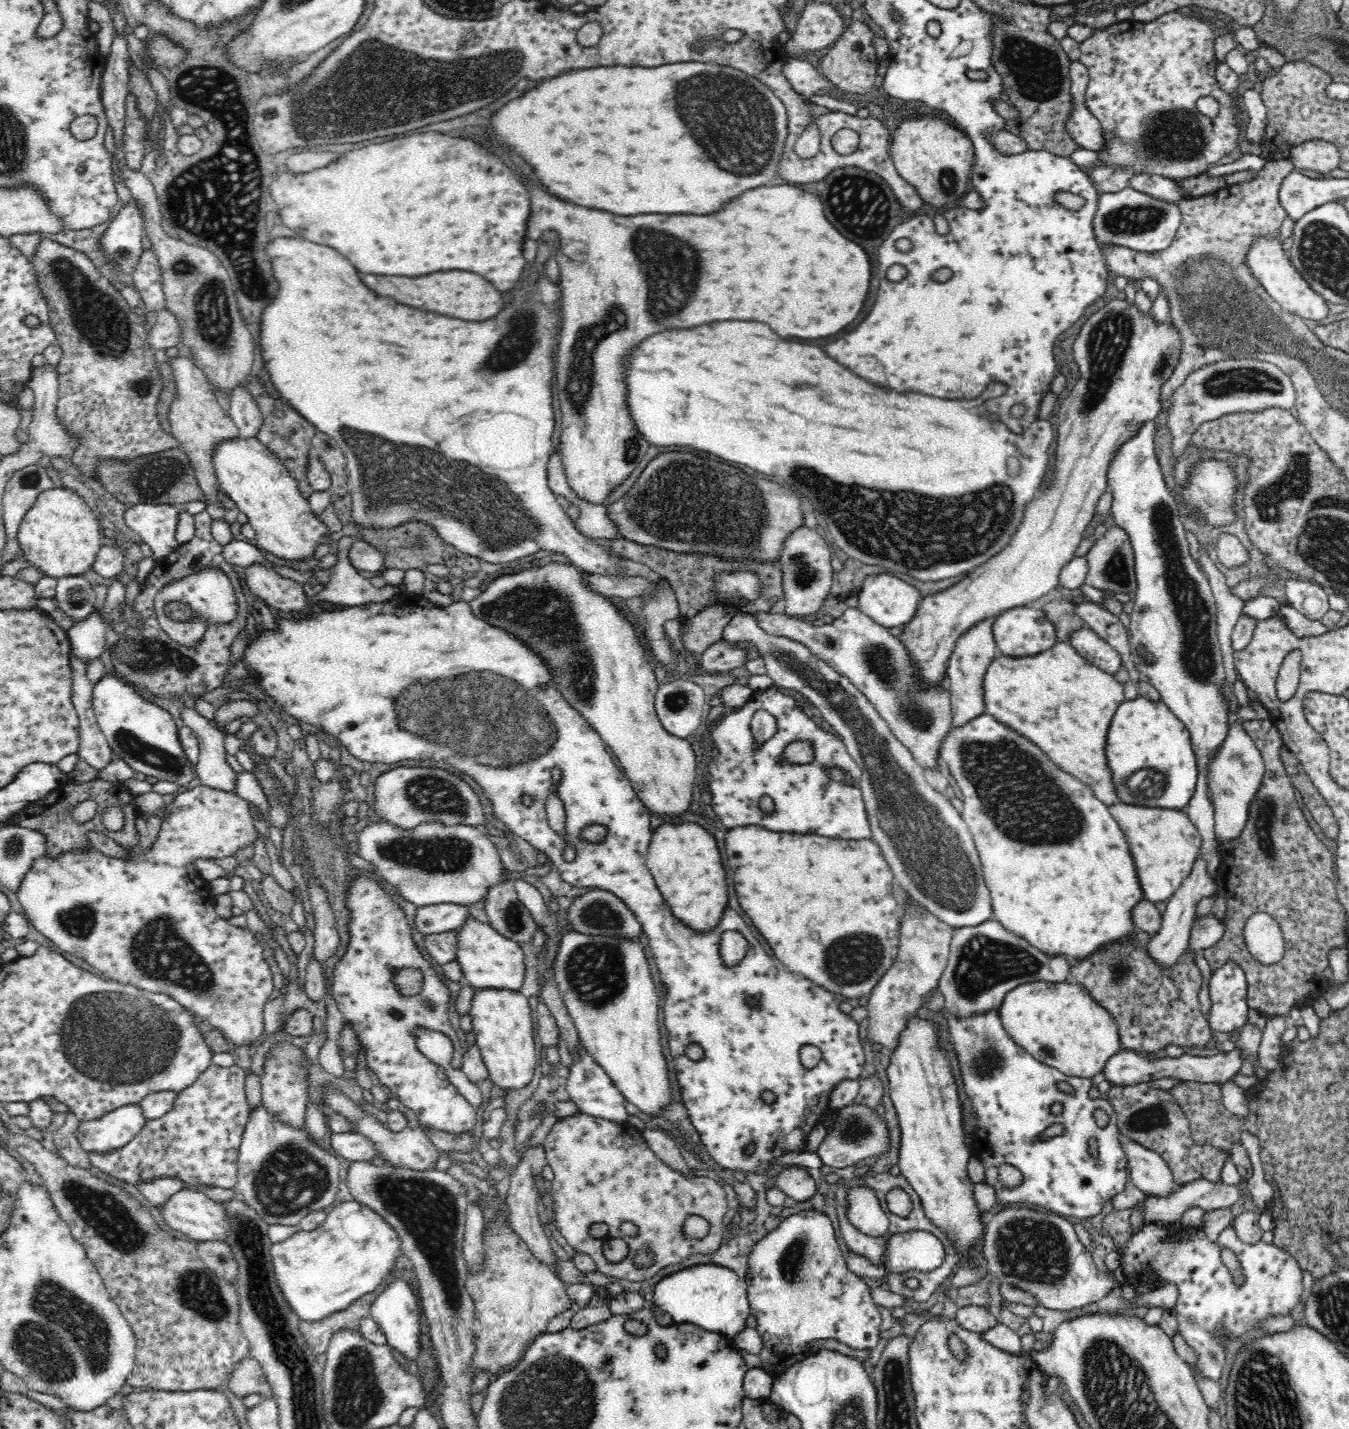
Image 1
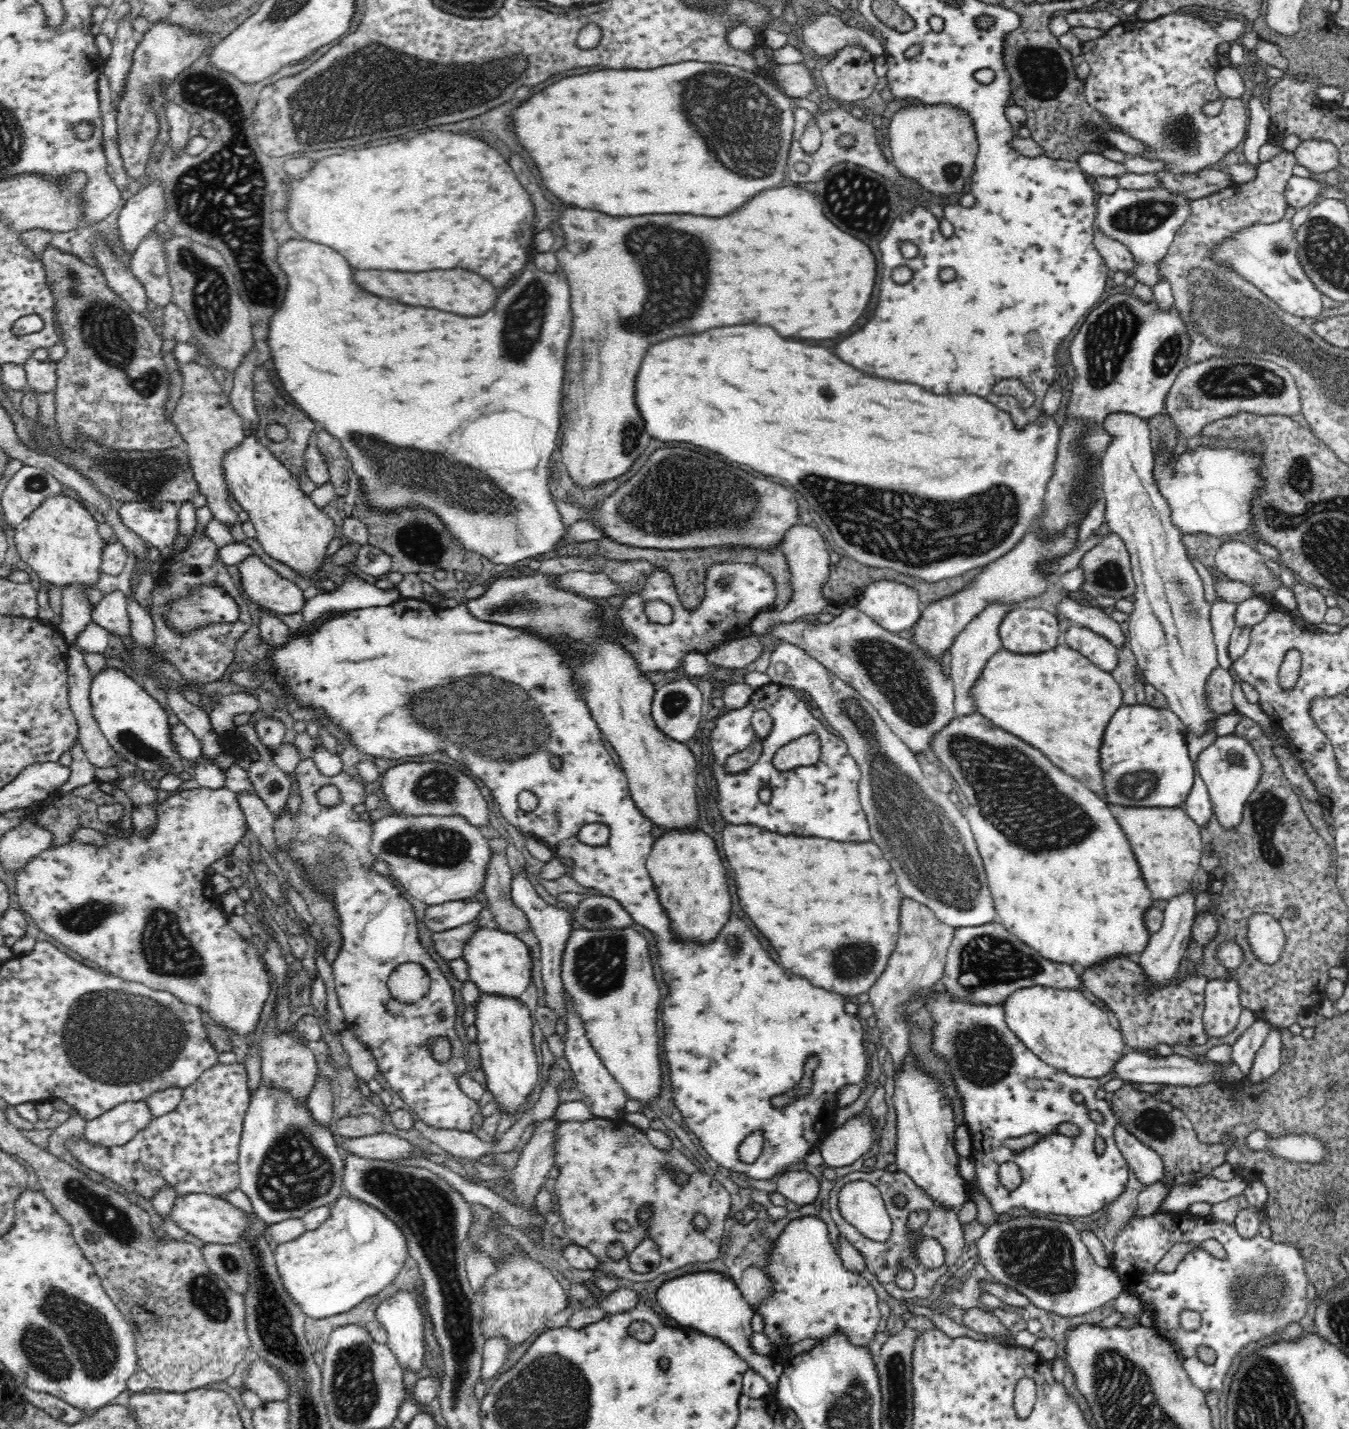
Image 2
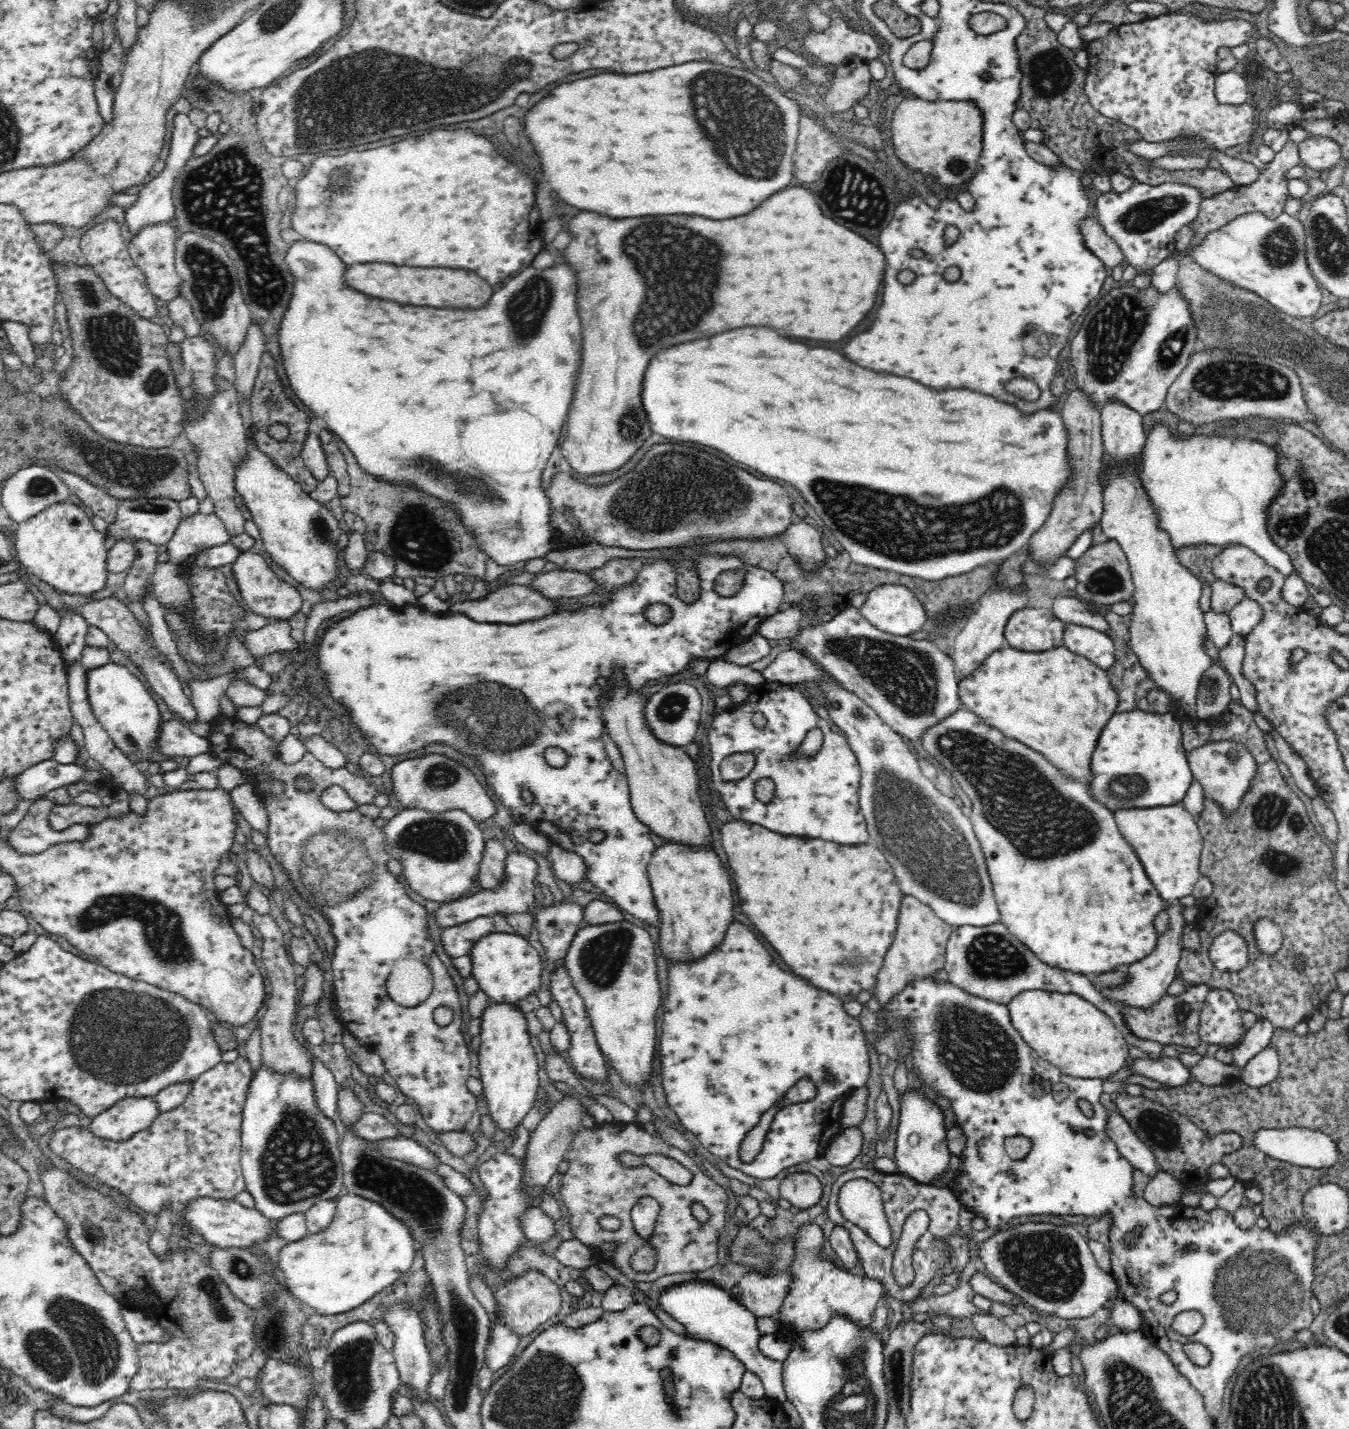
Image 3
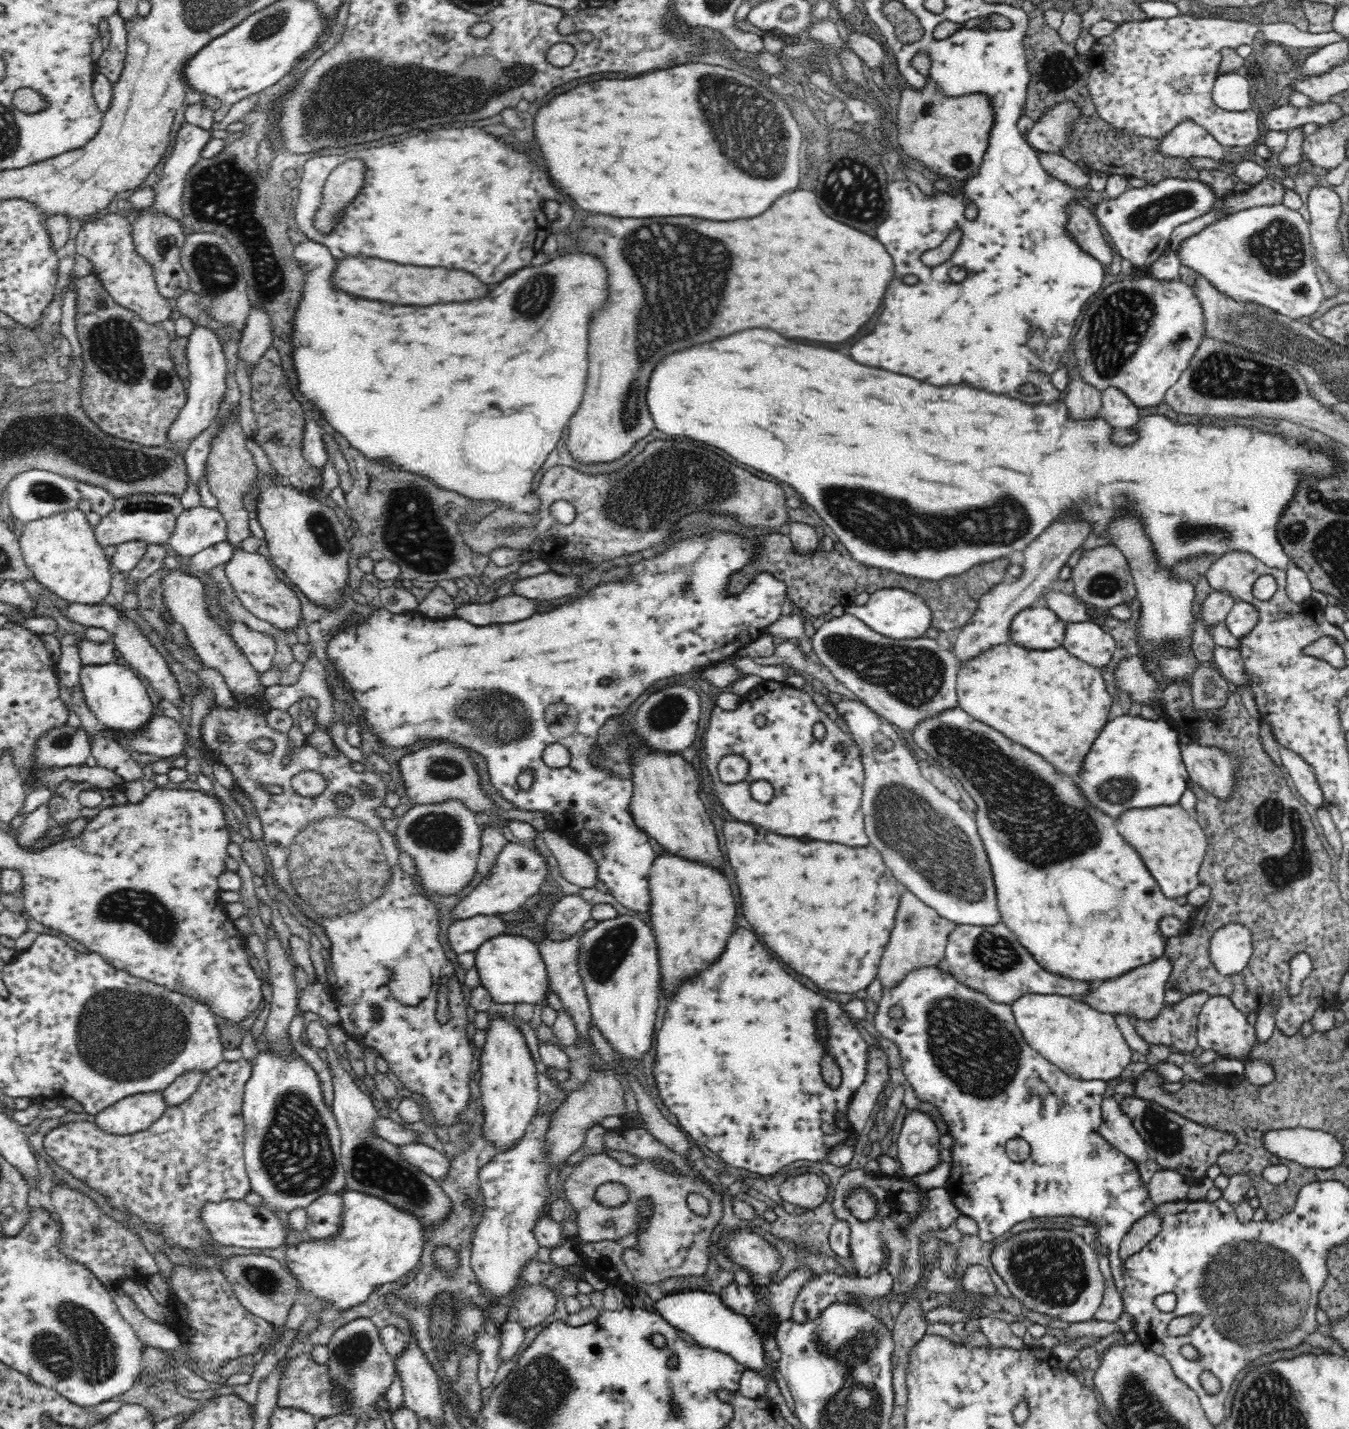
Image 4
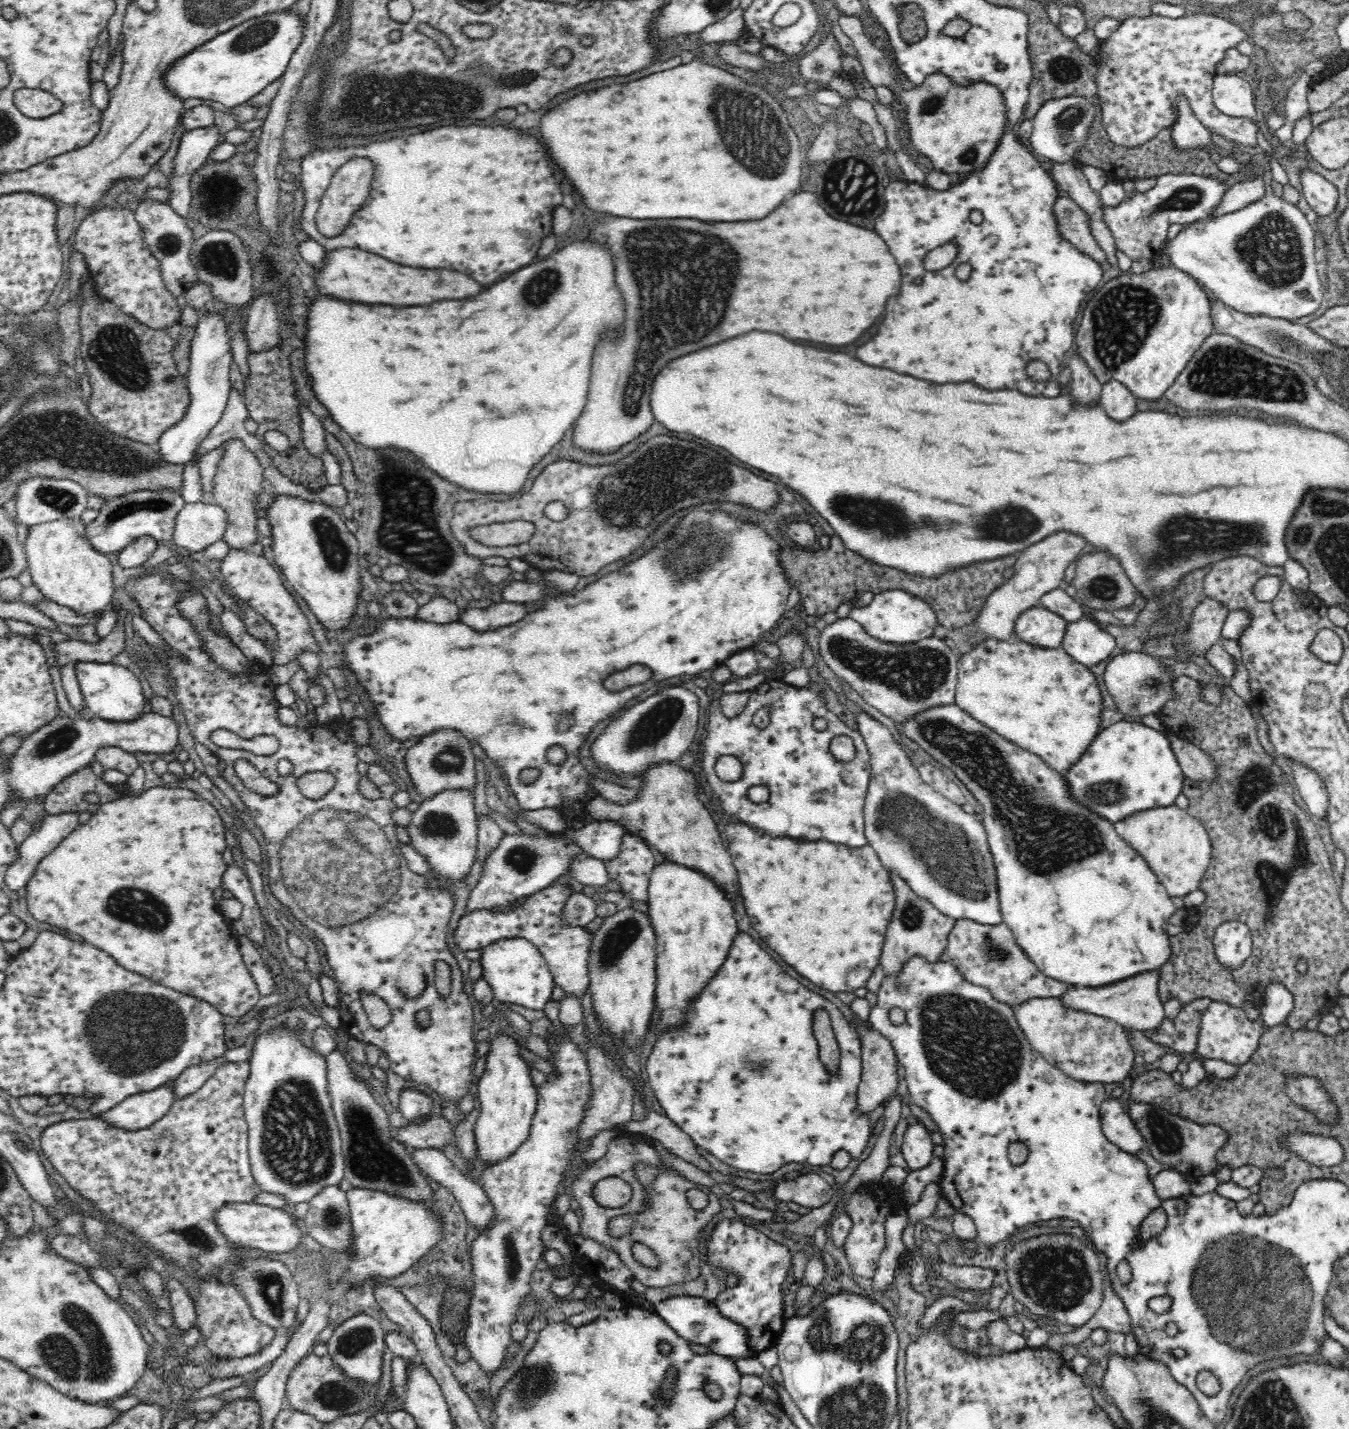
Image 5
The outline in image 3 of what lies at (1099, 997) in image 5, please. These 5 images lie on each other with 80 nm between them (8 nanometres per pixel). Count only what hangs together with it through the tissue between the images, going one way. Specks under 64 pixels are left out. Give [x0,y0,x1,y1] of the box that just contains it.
[1102,903,1187,1010]

